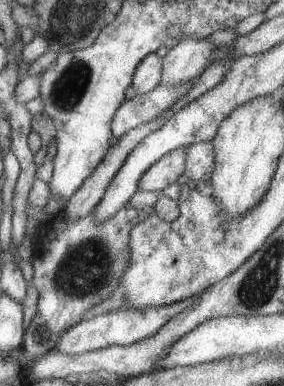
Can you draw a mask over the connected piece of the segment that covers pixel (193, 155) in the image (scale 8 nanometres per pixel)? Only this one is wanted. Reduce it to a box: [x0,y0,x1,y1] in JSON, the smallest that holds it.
[184,142,214,184]

